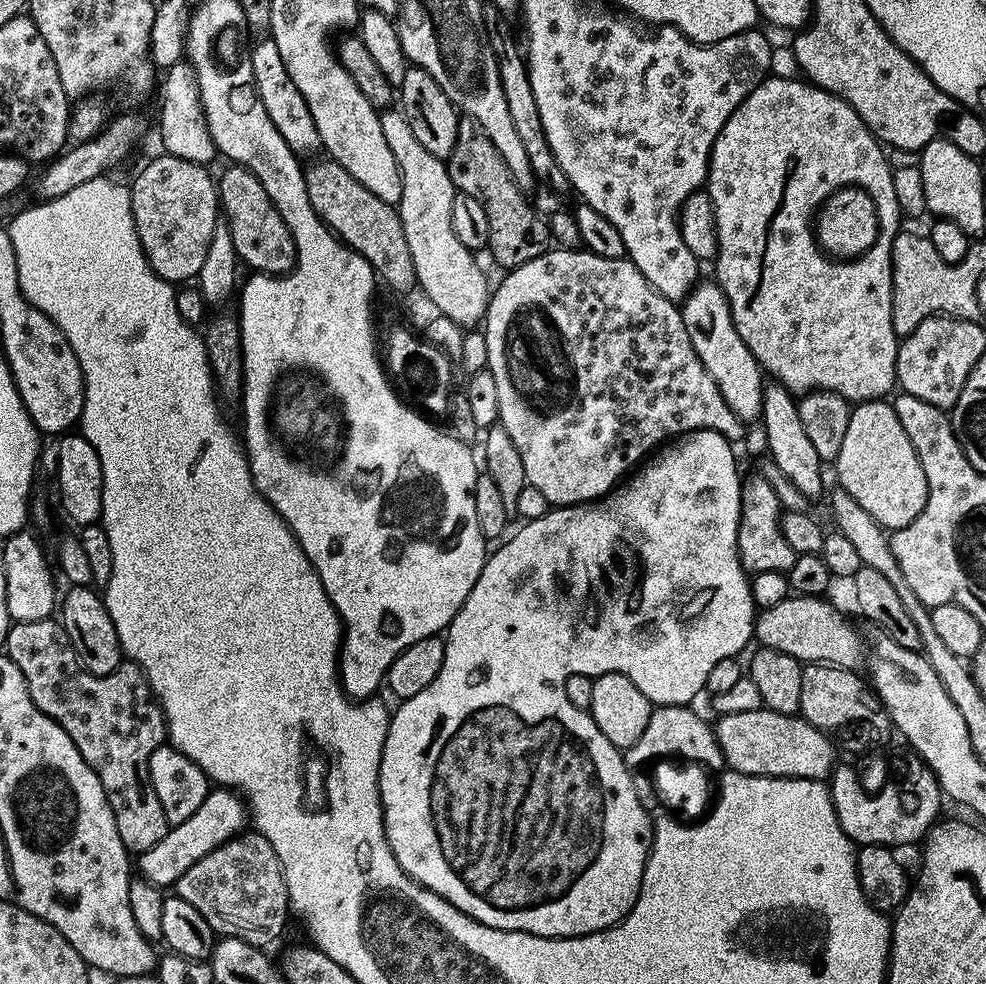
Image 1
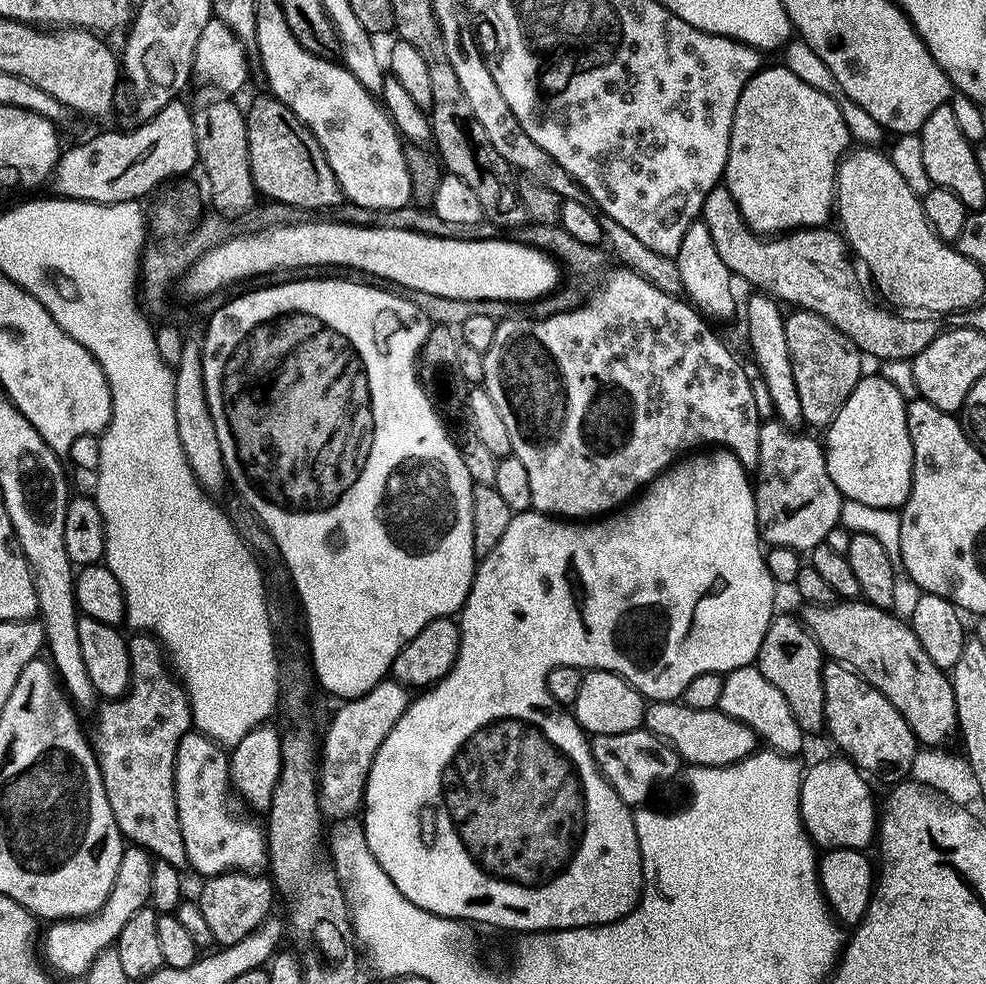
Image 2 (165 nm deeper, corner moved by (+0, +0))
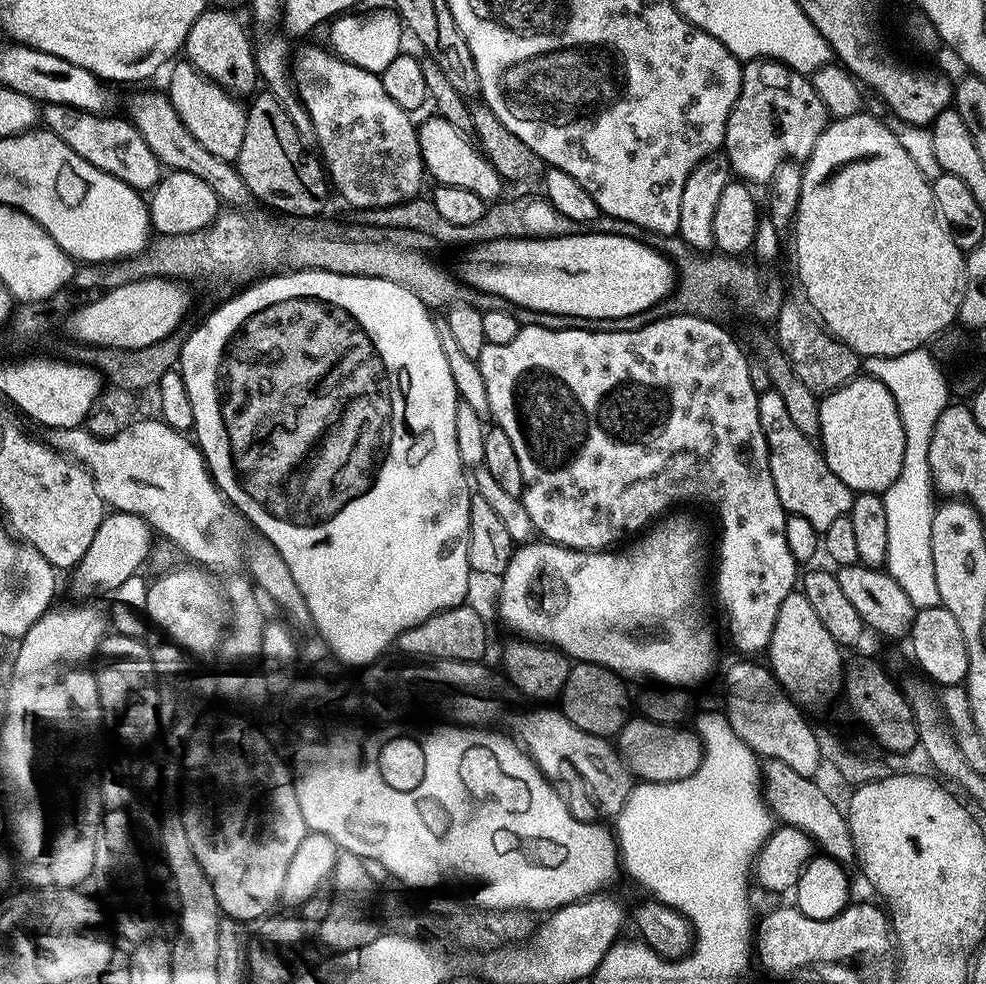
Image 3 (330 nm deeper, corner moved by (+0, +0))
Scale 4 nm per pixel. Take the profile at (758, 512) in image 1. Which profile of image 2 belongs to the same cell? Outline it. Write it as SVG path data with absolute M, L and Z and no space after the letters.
M775 418L765 419L760 426L760 437L758 438L758 454L760 455L760 463L754 472L754 495L756 497L756 527L760 533L761 541L765 545L773 548L793 548L796 552L801 554L811 553L814 546L825 543L827 541L830 530L840 524L840 506L842 497L840 492L834 486L834 482L828 473L826 466L826 458L824 457L825 449L816 440L811 440L808 436L796 436L797 434L793 429L787 428L786 425L780 423Z

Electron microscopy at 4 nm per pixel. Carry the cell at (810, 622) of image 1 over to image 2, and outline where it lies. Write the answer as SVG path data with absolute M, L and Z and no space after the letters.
M844 598L827 606L805 608L802 623L816 639L825 657L851 668L862 676L867 684L874 685L906 718L906 722L912 727L912 732L921 745L939 747L952 732L955 733L958 726L957 706L951 677L946 675L945 669L934 666L934 662L930 662L930 654L922 650L918 638L905 621L903 624L898 617L891 616L893 614L891 611L876 608L860 598Z

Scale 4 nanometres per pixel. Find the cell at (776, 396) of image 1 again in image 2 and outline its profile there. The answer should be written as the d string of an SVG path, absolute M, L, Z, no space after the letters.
M754 292L746 304L746 336L752 352L752 358L760 376L764 379L764 388L768 391L768 400L772 403L775 419L793 430L804 424L802 402L798 398L798 389L794 386L794 371L791 370L790 350L786 342L783 311L779 303L764 292Z

